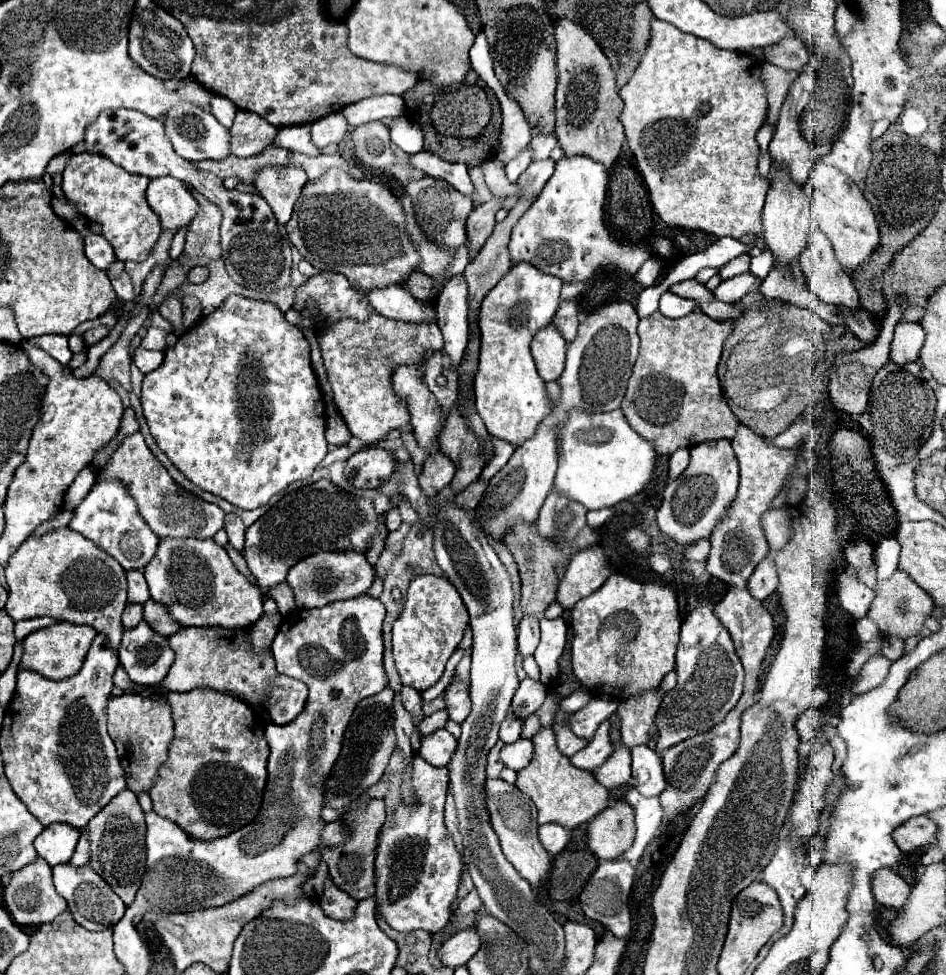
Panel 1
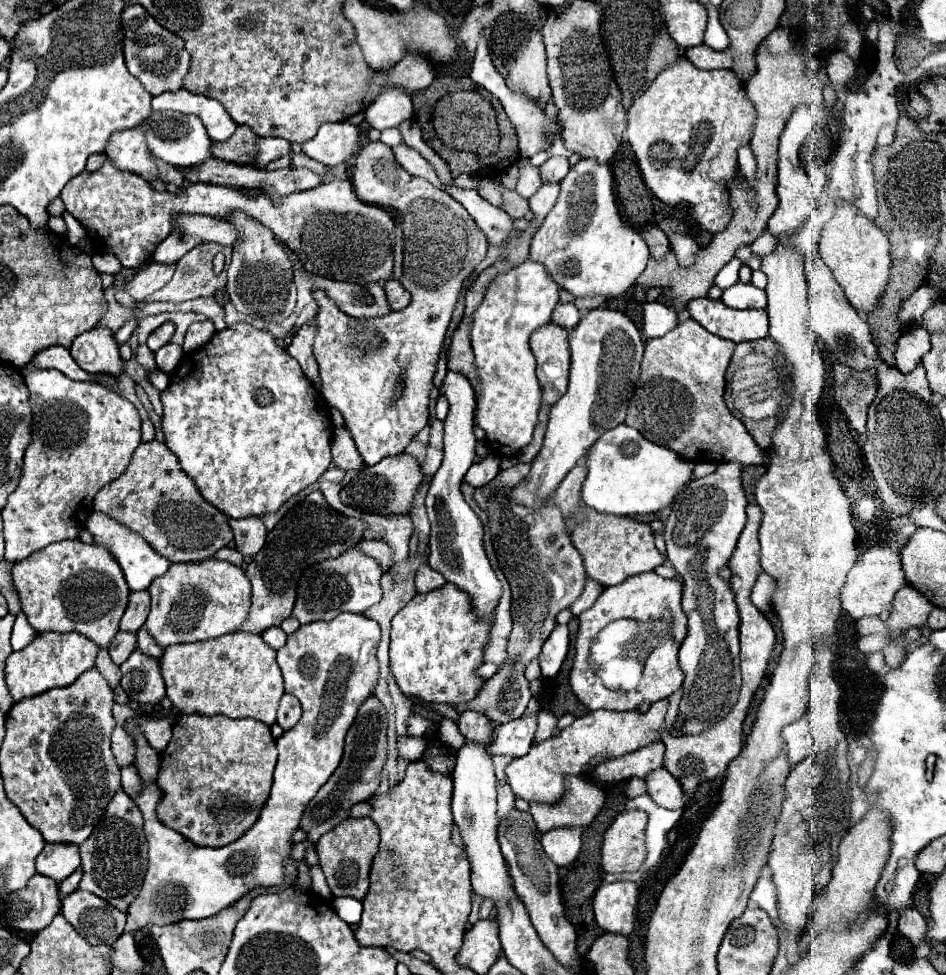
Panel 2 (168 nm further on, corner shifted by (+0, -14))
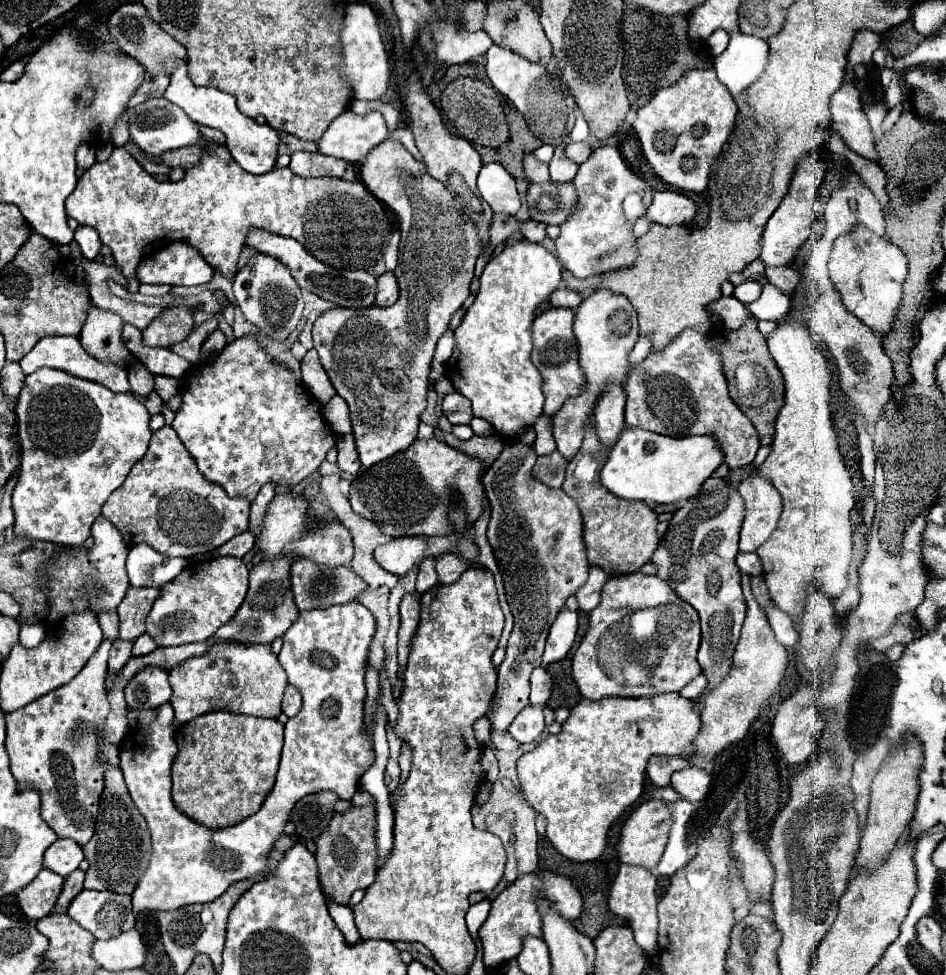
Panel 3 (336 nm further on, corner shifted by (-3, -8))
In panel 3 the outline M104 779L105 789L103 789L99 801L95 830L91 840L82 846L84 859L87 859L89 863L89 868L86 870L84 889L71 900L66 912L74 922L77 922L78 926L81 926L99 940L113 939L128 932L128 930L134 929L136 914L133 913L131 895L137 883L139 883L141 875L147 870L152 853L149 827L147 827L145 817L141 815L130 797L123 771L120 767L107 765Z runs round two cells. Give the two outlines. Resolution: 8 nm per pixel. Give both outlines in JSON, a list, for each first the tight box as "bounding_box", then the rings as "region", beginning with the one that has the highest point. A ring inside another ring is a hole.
[{"bounding_box":[82,765,152,895],"region":[[[107,765],[104,779],[105,789],[99,801],[95,830],[91,840],[82,846],[84,859],[89,863],[84,889],[132,895],[149,866],[152,853],[150,831],[145,817],[130,797],[120,767]]]},{"bounding_box":[66,889,135,939],"region":[[[83,889],[71,900],[66,912],[93,937],[113,939],[135,927],[131,895]]]}]

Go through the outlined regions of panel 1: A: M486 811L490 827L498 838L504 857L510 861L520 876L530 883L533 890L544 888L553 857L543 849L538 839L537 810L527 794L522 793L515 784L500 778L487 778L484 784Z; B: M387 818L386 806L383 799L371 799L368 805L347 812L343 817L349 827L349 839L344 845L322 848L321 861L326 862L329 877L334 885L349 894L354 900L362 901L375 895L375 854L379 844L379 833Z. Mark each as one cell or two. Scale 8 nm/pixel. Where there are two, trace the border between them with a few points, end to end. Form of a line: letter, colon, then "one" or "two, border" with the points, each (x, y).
A: one
B: one

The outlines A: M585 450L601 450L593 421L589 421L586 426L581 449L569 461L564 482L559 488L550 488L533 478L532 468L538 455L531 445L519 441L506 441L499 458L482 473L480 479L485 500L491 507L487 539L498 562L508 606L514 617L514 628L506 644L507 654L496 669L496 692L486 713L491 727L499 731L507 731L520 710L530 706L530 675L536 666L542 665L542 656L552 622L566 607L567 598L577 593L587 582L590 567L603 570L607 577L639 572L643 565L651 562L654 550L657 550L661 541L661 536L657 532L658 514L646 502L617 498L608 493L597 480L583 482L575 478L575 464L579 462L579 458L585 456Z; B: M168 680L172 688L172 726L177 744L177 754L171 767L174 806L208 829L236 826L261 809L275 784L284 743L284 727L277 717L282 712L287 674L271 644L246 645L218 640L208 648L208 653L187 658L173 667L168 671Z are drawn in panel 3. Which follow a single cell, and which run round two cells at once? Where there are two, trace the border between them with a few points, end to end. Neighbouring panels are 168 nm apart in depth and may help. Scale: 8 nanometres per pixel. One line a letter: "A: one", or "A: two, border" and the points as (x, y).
A: two, border (559, 487), (574, 501), (578, 508), (582, 523), (582, 540), (590, 566)
B: two, border (276, 719), (274, 717), (215, 710), (197, 715), (175, 728)

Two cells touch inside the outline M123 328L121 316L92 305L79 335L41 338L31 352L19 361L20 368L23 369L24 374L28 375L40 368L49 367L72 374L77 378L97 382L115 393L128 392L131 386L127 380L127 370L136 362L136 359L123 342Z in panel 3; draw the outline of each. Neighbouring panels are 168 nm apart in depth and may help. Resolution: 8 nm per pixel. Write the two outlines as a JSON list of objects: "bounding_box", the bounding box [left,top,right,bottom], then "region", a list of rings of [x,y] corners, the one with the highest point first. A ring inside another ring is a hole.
[{"bounding_box":[78,305,136,369],"region":[[[92,305],[78,335],[81,347],[97,361],[128,369],[136,359],[123,342],[123,328],[121,316]]]},{"bounding_box":[19,335,131,393],"region":[[[78,335],[41,338],[41,340],[35,344],[34,348],[31,349],[31,352],[28,352],[28,354],[19,361],[19,364],[26,375],[33,374],[33,372],[40,370],[40,368],[49,367],[72,374],[77,378],[84,378],[87,381],[97,382],[115,393],[125,393],[131,388],[129,380],[127,380],[128,369],[112,363],[97,361],[96,358],[87,354],[84,348],[81,347]]]}]

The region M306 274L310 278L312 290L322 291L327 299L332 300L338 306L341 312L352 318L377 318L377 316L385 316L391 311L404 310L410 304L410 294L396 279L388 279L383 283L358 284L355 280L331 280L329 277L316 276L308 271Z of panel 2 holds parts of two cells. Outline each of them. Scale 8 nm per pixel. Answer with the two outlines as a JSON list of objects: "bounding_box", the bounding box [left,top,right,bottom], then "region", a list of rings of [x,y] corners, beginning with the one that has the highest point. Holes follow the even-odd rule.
[{"bounding_box":[308,273,391,318],"region":[[[308,273],[312,290],[322,291],[341,312],[352,318],[377,318],[391,312],[381,283],[358,284],[355,280],[338,281]]]},{"bounding_box":[381,279,410,311],"region":[[[388,279],[381,283],[381,286],[383,286],[383,292],[386,293],[391,311],[404,310],[410,304],[410,294],[402,287],[399,280]]]}]

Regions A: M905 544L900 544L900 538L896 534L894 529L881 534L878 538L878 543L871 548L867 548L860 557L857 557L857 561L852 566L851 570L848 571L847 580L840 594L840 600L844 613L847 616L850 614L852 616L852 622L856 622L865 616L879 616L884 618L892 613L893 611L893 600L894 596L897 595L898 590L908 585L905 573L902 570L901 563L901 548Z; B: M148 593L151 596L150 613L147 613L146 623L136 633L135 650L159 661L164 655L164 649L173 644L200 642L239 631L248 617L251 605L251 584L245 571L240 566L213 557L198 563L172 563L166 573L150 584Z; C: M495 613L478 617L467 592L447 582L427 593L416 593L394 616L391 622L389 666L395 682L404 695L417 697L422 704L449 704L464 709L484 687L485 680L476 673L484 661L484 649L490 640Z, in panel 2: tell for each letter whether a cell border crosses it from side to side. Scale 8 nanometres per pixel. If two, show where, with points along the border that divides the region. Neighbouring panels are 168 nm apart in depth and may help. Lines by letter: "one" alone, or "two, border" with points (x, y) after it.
A: one
B: two, border (143, 626), (150, 637), (159, 646), (165, 648)
C: one

